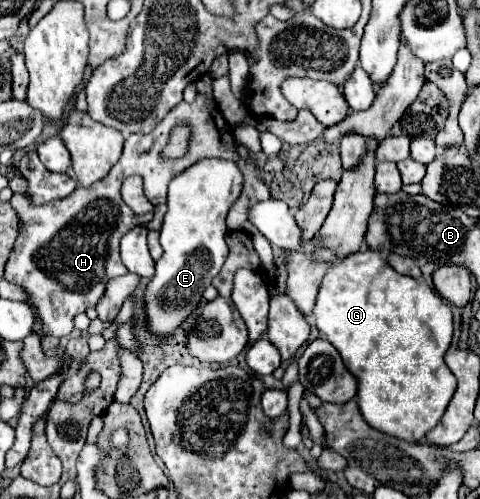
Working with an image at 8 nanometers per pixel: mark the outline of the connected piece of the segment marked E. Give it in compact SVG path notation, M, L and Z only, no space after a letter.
M204 160L194 166L190 166L186 172L178 174L170 186L168 186L168 212L164 216L164 224L160 230L160 244L164 248L162 258L156 262L156 272L146 284L144 290L144 318L148 332L166 342L174 336L174 332L180 328L180 324L204 302L202 292L212 284L212 278L220 272L226 256L226 214L232 204L232 200L238 198L242 186L242 174L232 162L222 160Z

